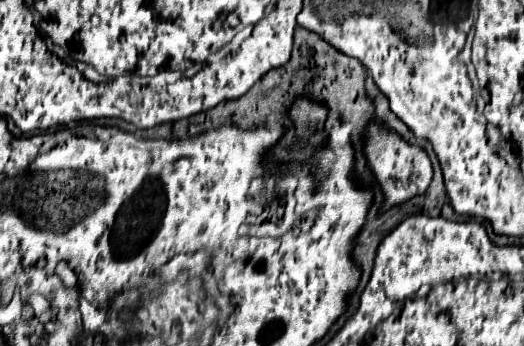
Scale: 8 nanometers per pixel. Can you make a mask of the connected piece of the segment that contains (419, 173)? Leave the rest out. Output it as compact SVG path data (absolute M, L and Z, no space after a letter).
M372 122L368 126L368 140L366 140L367 164L374 170L376 180L384 192L384 208L390 208L394 204L406 202L418 194L424 194L432 180L432 164L428 154L420 146L410 146L404 142L396 132L380 126L380 122Z

